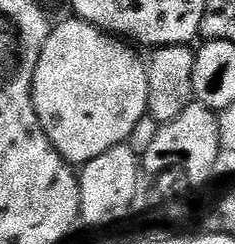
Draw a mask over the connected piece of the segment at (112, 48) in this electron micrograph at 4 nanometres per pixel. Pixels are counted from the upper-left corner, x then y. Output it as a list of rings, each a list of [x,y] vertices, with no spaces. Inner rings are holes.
[[[70,17],[64,23],[56,22],[51,28],[49,37],[45,41],[45,49],[41,49],[41,57],[37,61],[37,73],[33,77],[33,105],[39,118],[41,129],[49,137],[49,141],[72,165],[82,165],[93,161],[100,153],[105,153],[105,149],[113,149],[119,143],[127,143],[131,138],[133,129],[137,129],[137,121],[141,121],[147,115],[147,102],[149,101],[149,77],[147,76],[147,65],[144,56],[139,56],[140,52],[134,46],[128,45],[122,38],[108,35],[106,31],[95,27],[92,23],[86,23],[78,17]]]

